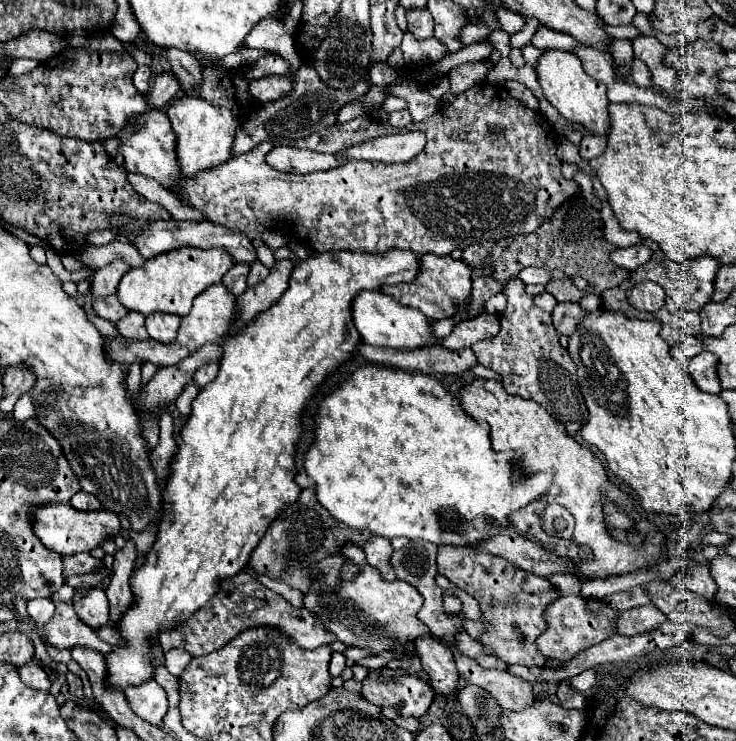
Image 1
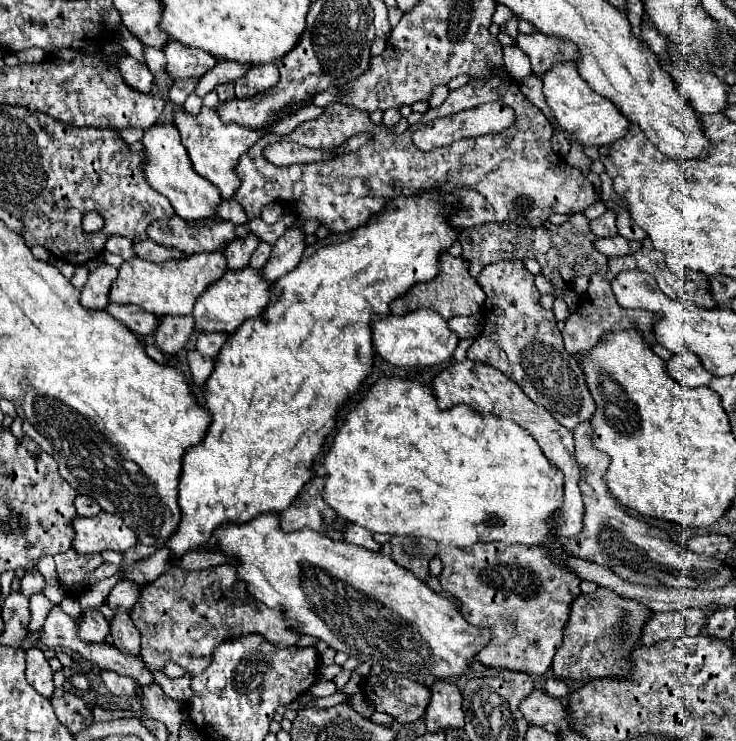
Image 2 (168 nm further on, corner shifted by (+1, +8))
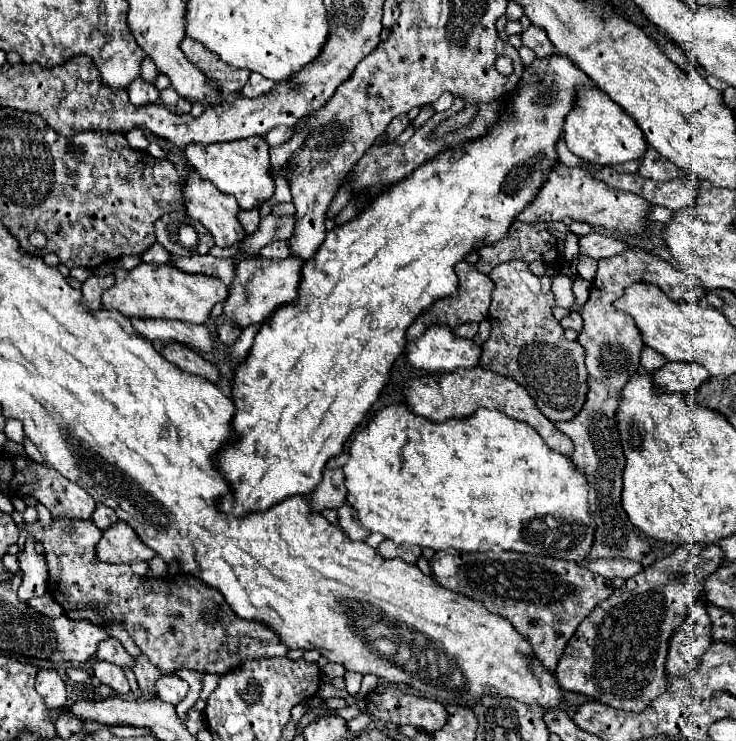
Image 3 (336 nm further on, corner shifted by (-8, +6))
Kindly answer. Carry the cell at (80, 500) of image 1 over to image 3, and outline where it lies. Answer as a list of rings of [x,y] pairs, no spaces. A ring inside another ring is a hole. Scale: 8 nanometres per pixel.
[[[97,505],[97,509],[95,509],[95,513],[93,513],[93,523],[101,529],[101,531],[105,531],[105,529],[109,529],[111,525],[115,525],[117,523],[117,515],[115,515],[115,511],[113,509],[109,509],[107,505]]]

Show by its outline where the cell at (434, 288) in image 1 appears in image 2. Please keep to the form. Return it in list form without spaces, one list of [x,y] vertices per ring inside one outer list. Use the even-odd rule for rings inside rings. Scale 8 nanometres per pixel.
[[[444,251],[438,257],[438,265],[440,265],[440,273],[432,281],[418,283],[412,289],[408,289],[408,293],[404,293],[402,297],[398,297],[390,303],[390,311],[396,315],[402,315],[402,313],[408,313],[408,311],[420,309],[420,307],[428,307],[428,309],[438,311],[444,319],[450,319],[456,315],[480,313],[486,295],[484,295],[482,287],[470,277],[468,261],[464,257],[452,257],[450,253]]]

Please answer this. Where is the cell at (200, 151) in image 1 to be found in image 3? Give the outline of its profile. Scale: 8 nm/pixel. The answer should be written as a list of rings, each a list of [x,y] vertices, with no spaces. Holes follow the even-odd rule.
[[[241,139],[237,143],[211,143],[211,145],[189,145],[185,149],[189,163],[195,167],[201,179],[211,181],[221,193],[233,195],[241,209],[259,209],[275,191],[273,179],[269,177],[269,147],[265,139]]]

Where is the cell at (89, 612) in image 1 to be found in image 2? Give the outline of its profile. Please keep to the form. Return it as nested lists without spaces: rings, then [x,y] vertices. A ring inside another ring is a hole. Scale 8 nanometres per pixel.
[[[96,607],[86,609],[80,615],[80,639],[98,643],[98,641],[104,641],[106,635],[108,635],[108,621],[100,613],[100,609],[96,609]]]

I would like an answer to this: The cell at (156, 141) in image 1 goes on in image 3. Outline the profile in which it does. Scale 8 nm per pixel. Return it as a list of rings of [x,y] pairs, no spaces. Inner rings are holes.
[[[195,171],[189,173],[183,195],[187,199],[187,215],[191,219],[195,219],[195,221],[201,221],[211,231],[213,241],[215,241],[217,247],[231,247],[235,243],[239,243],[239,245],[243,243],[247,233],[243,231],[243,227],[241,227],[241,223],[237,219],[241,209],[239,209],[239,205],[237,205],[237,201],[233,197],[223,195],[213,183],[209,183],[205,179],[199,179],[199,175]]]

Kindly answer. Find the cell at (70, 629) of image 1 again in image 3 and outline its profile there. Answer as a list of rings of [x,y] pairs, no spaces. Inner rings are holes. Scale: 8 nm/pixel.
[[[163,675],[161,681],[157,681],[157,695],[161,701],[177,705],[185,699],[187,691],[189,691],[187,681],[179,679],[177,675]]]

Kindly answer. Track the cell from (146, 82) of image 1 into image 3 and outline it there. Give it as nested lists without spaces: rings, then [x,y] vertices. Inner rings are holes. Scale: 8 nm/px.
[[[141,77],[135,79],[135,81],[129,85],[127,93],[129,93],[129,101],[131,101],[135,107],[145,107],[145,105],[149,105],[149,103],[157,103],[157,101],[159,101],[159,91],[157,91],[157,87],[151,85],[151,83],[147,83],[147,81],[143,81]]]

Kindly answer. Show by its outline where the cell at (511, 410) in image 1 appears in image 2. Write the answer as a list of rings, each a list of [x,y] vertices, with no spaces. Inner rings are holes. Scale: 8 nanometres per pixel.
[[[464,359],[462,363],[452,363],[448,369],[444,369],[432,381],[432,387],[434,387],[434,393],[438,395],[440,407],[444,407],[444,409],[448,409],[452,405],[468,405],[472,411],[476,411],[480,415],[496,415],[496,417],[502,417],[502,419],[510,419],[510,421],[518,423],[520,427],[528,429],[532,433],[532,437],[538,441],[538,445],[540,445],[542,453],[548,457],[548,461],[552,465],[556,465],[566,477],[564,503],[562,503],[562,511],[560,511],[564,539],[582,531],[584,501],[582,501],[582,495],[580,495],[580,489],[578,489],[580,467],[576,463],[574,437],[572,437],[570,429],[556,423],[556,419],[544,407],[532,403],[532,399],[528,399],[524,395],[524,391],[514,381],[510,381],[504,373],[500,373],[494,367],[488,367],[484,363],[472,363],[470,359]]]

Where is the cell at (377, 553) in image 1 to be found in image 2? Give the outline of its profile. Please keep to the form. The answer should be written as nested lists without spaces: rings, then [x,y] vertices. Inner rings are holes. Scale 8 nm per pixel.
[[[348,523],[348,529],[344,531],[344,541],[356,543],[356,545],[360,545],[360,547],[364,547],[364,549],[374,551],[374,553],[380,551],[380,545],[374,541],[372,533],[370,533],[368,529],[360,527],[360,525],[354,525],[354,523]]]

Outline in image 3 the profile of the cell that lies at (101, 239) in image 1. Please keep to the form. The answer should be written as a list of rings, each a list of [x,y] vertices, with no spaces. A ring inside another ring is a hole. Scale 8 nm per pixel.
[[[153,243],[153,245],[149,247],[149,251],[145,251],[141,257],[143,257],[143,261],[147,261],[147,263],[171,263],[171,253],[165,251],[159,243]]]

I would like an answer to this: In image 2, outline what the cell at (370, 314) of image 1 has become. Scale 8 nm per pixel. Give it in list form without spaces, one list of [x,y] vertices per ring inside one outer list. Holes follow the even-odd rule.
[[[420,309],[410,311],[408,315],[372,315],[372,341],[374,351],[380,353],[386,361],[398,367],[414,367],[414,365],[436,365],[442,361],[448,361],[458,345],[456,333],[452,333],[440,315],[436,311]]]

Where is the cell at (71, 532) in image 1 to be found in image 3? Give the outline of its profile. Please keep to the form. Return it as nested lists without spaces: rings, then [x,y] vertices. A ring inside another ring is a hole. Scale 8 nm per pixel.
[[[117,521],[113,527],[103,531],[101,541],[97,543],[97,557],[105,563],[149,561],[155,555],[157,553],[145,547],[137,533],[125,521]]]

